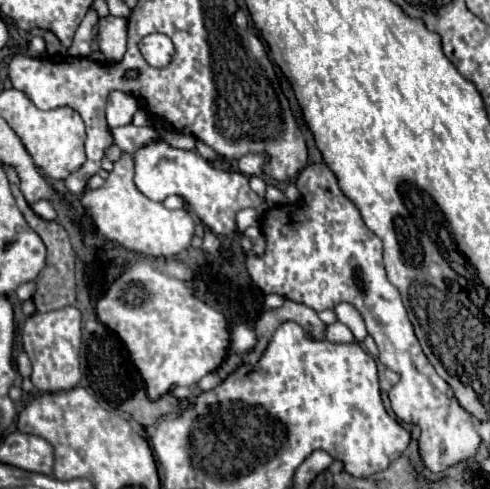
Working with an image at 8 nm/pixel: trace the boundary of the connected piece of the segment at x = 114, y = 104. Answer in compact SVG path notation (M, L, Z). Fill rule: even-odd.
M114 90L108 96L108 108L106 108L106 118L108 118L108 126L124 126L130 124L132 114L138 110L138 102L132 94L122 92L122 90Z

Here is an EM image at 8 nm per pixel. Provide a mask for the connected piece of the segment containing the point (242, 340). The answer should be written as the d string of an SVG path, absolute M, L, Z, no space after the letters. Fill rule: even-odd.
M236 324L232 326L232 350L236 350L238 354L242 352L248 352L252 350L256 344L256 336L254 336L254 330L248 328L246 324Z

